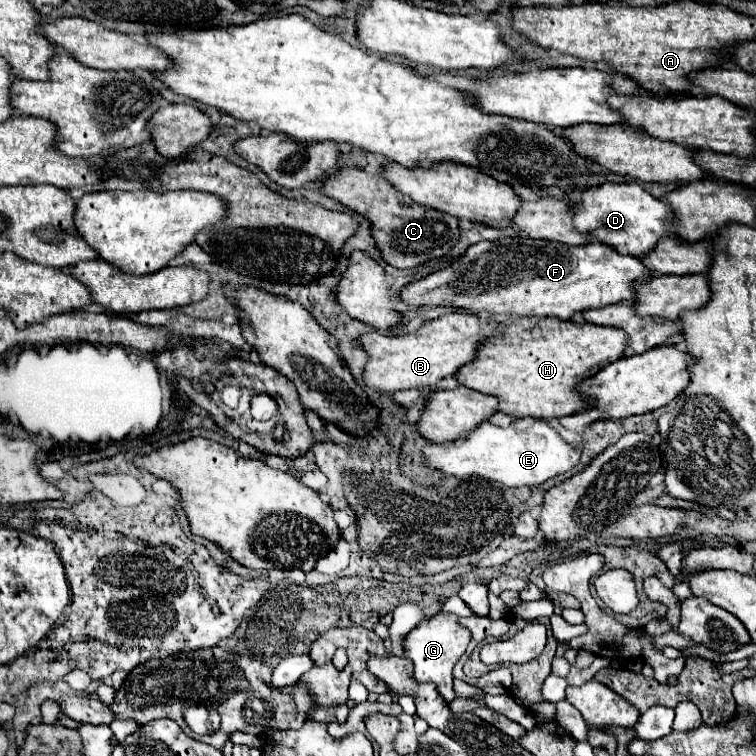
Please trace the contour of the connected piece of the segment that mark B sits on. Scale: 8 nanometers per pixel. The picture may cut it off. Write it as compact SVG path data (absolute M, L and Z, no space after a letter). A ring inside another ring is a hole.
M469 313L441 315L423 323L415 333L381 335L377 331L361 335L361 347L369 359L363 367L363 383L377 393L393 393L399 389L423 389L437 385L443 377L453 375L461 365L473 361L475 347L481 339L501 333L501 323L481 323ZM393 357L393 359L391 359ZM399 357L399 359L397 359Z

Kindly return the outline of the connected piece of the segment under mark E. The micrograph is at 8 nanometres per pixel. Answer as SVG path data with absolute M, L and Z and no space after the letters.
M537 421L527 431L509 427L495 427L481 423L463 437L449 443L429 443L423 449L423 465L453 477L481 477L503 487L535 487L547 479L573 469L579 463L581 451L565 443L547 423Z

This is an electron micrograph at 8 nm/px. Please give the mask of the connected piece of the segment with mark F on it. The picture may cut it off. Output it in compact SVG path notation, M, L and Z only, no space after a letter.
M503 237L497 241L479 241L471 245L461 257L441 271L435 271L419 281L405 285L399 293L401 301L411 309L415 307L461 307L471 313L489 311L495 315L519 317L557 317L569 321L573 313L605 307L619 301L633 301L633 281L649 279L651 273L639 263L637 257L617 255L611 247L589 243L569 247L557 241L537 241L529 237Z

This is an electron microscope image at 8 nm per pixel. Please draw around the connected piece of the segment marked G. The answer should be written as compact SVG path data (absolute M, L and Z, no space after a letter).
M439 613L427 621L421 621L415 629L409 631L409 635L405 637L405 655L407 659L413 661L415 667L415 679L419 683L435 683L439 695L451 703L455 699L453 695L453 675L451 669L455 667L455 663L459 661L459 657L465 653L467 645L471 641L471 633L469 629L465 629L459 623L459 617L453 613Z

